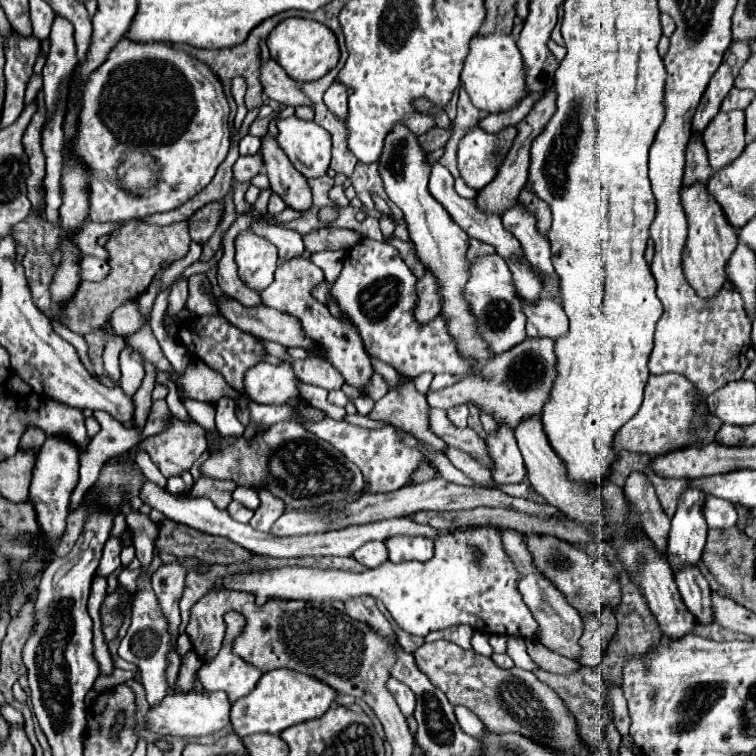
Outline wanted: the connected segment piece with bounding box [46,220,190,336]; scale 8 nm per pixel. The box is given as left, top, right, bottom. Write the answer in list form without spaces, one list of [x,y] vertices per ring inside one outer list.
[[[128,220],[120,230],[112,234],[112,238],[106,244],[106,250],[110,254],[110,276],[102,284],[82,282],[82,288],[78,288],[78,296],[74,296],[74,304],[66,308],[66,312],[54,312],[48,310],[48,318],[60,318],[60,322],[70,328],[76,334],[88,334],[90,330],[100,328],[106,318],[118,308],[118,304],[124,304],[126,300],[136,300],[154,280],[154,276],[160,272],[164,262],[180,260],[188,254],[190,236],[186,232],[186,222],[170,224],[170,226],[148,226],[136,220]]]

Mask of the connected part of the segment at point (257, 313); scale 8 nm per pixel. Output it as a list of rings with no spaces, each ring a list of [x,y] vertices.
[[[218,300],[218,308],[222,316],[242,332],[278,342],[282,346],[302,346],[306,350],[316,350],[320,354],[320,348],[304,336],[302,326],[298,324],[298,320],[294,320],[294,316],[274,312],[274,308],[266,306],[244,308],[236,300]]]

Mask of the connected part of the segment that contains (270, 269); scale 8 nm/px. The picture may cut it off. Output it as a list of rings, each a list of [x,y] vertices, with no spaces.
[[[250,230],[240,232],[234,240],[234,246],[234,260],[240,280],[256,292],[268,288],[274,280],[274,270],[278,266],[278,252],[274,252],[274,246],[268,240],[262,240],[262,236],[254,236],[254,232]]]

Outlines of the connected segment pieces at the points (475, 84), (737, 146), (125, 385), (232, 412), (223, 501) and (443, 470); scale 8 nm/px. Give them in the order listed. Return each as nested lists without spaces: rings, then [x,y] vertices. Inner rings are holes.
[[[486,34],[474,36],[470,52],[462,68],[462,84],[478,110],[488,114],[500,114],[514,110],[526,96],[526,66],[524,58],[516,46],[516,40],[506,34]]]
[[[718,112],[702,132],[702,140],[708,150],[708,162],[716,172],[732,164],[746,146],[744,112]]]
[[[124,348],[122,356],[120,356],[120,370],[122,370],[120,388],[128,396],[134,396],[134,392],[140,388],[142,378],[144,378],[144,364],[142,364],[140,356],[136,352],[132,352],[130,348]]]
[[[228,396],[220,398],[216,404],[216,428],[222,436],[240,436],[244,432],[244,426],[236,418],[236,404]]]
[[[198,478],[188,496],[192,498],[208,498],[214,502],[216,508],[226,510],[228,504],[232,502],[232,492],[236,484],[230,480],[210,480],[210,478]]]
[[[428,452],[428,456],[434,460],[434,464],[436,464],[436,468],[438,468],[438,474],[442,476],[442,478],[446,478],[446,480],[450,480],[450,482],[456,482],[456,484],[468,484],[468,486],[474,486],[476,482],[474,480],[470,480],[464,472],[460,472],[443,453],[432,454],[432,452]]]

